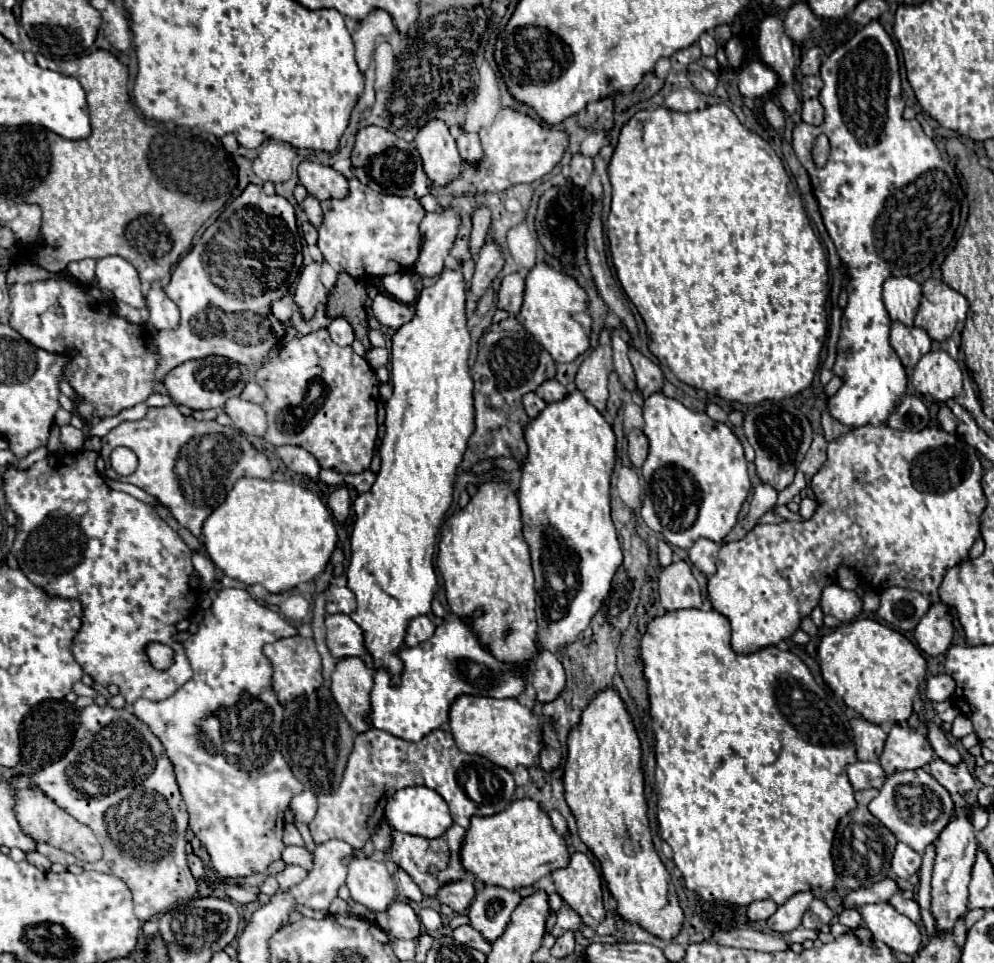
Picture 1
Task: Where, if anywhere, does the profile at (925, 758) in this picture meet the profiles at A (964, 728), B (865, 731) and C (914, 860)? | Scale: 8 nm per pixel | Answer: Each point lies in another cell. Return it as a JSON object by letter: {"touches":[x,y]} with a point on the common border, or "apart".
{"A":"apart","B":{"touches":[883,746]},"C":"apart"}

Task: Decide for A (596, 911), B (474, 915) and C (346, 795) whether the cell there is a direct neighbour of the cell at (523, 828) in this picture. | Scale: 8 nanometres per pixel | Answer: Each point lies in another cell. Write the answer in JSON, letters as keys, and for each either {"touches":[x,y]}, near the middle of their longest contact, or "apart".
{"A":{"touches":[562,867]},"B":{"touches":[501,887]},"C":{"touches":[490,815]}}

